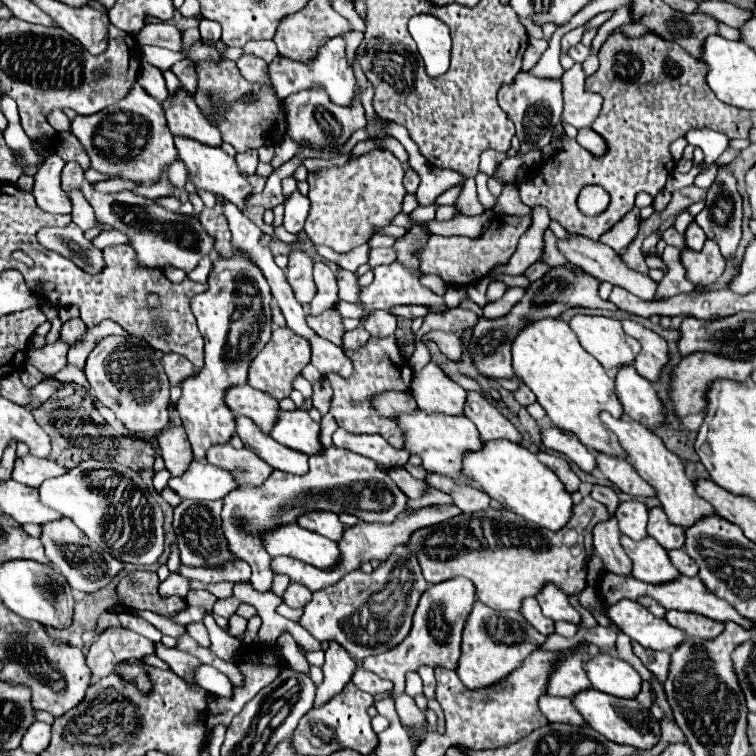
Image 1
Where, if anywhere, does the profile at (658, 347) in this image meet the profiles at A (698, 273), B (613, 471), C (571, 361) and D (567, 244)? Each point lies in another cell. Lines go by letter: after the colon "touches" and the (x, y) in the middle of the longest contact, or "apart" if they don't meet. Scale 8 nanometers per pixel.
A: apart
B: apart
C: apart
D: apart

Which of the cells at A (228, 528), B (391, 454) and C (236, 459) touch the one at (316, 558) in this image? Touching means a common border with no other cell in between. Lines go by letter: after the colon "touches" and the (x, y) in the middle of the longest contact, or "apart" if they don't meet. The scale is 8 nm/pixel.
A: touches (268, 529)
B: apart
C: apart

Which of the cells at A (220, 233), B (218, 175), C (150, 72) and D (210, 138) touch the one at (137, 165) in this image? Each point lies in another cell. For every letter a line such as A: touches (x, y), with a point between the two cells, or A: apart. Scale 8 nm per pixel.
A: apart
B: touches (175, 146)
C: touches (147, 91)
D: touches (165, 119)

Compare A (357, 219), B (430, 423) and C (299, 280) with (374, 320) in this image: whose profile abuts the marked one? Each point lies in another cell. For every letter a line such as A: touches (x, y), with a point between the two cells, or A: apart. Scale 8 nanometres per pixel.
A: apart
B: apart
C: apart

